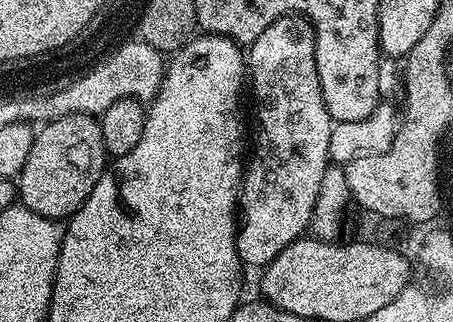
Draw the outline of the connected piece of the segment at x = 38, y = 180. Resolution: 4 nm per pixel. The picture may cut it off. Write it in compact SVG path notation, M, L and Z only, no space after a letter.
M69 113L55 121L47 121L34 134L32 151L28 151L28 163L16 178L16 193L21 204L27 205L36 215L55 219L69 219L82 206L84 199L92 195L92 187L108 168L108 154L102 138L102 126L97 116L88 113Z

